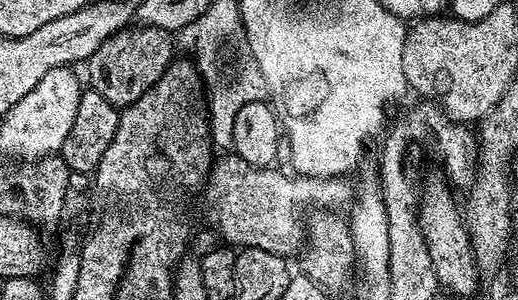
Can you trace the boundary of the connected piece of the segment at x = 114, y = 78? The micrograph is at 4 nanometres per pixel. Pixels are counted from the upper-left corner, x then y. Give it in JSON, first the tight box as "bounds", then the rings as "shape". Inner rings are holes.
{"bounds":[87,23,174,107],"shape":[[[139,23],[121,29],[113,37],[104,40],[102,47],[98,47],[98,51],[88,57],[87,84],[94,91],[98,91],[102,99],[117,107],[142,99],[142,95],[146,95],[146,91],[150,91],[150,87],[158,83],[166,67],[174,60],[172,37],[173,34],[169,30]]]}

